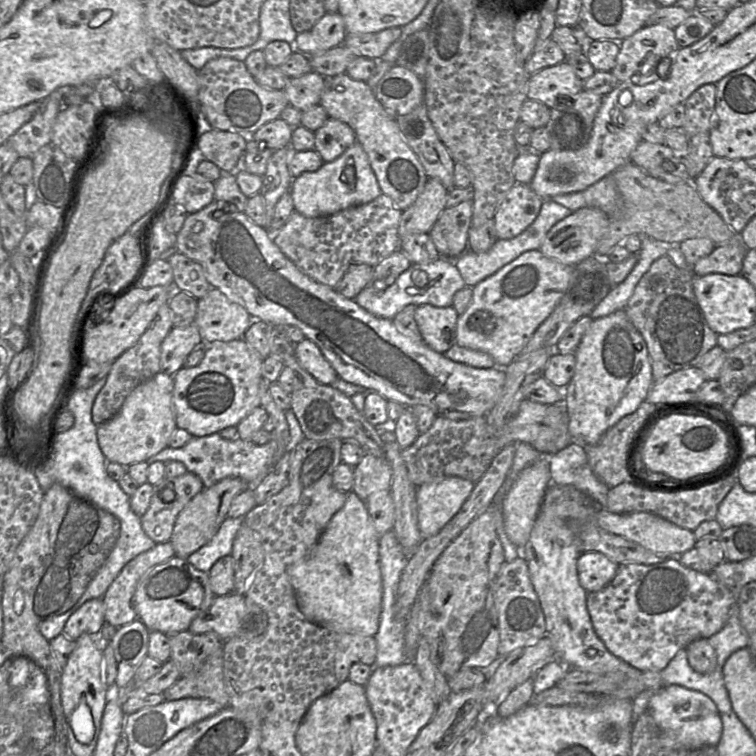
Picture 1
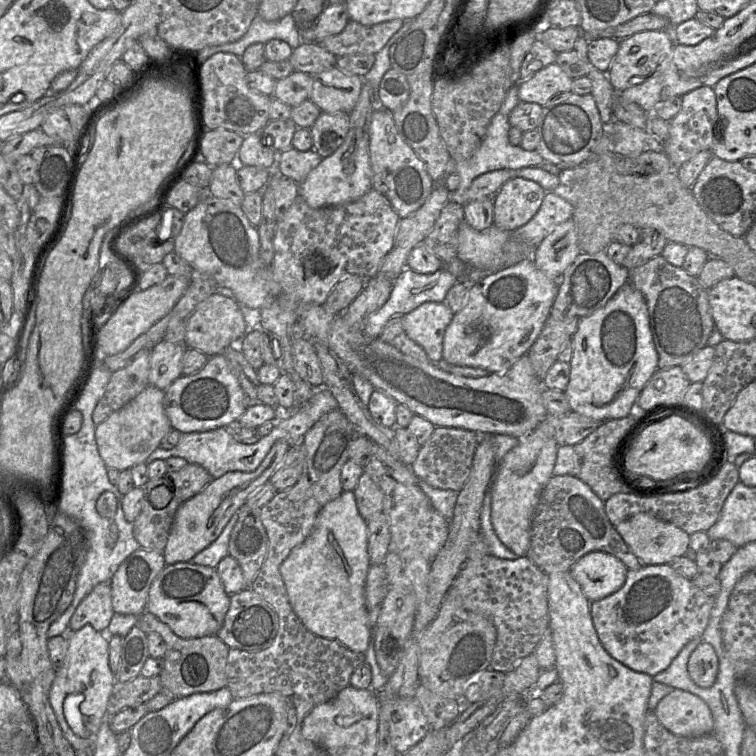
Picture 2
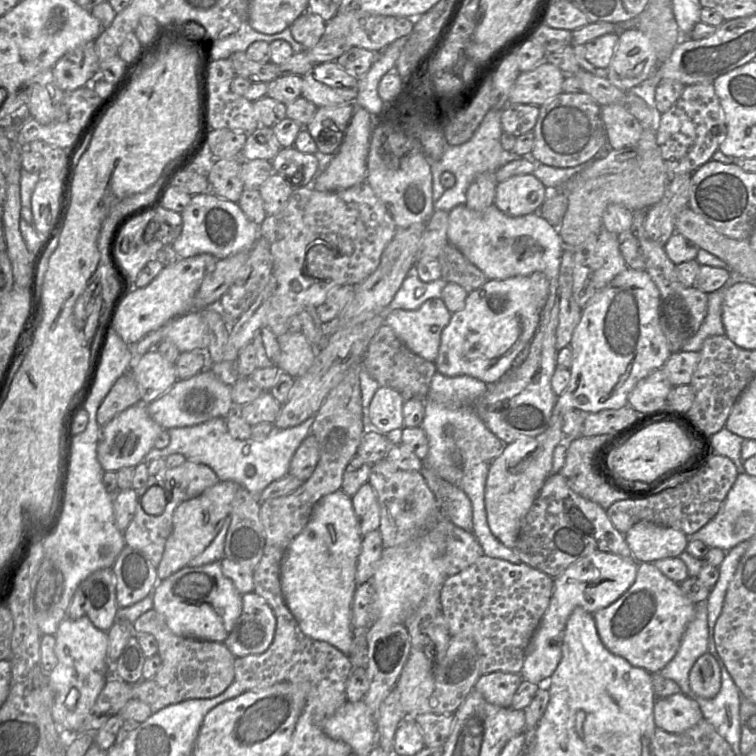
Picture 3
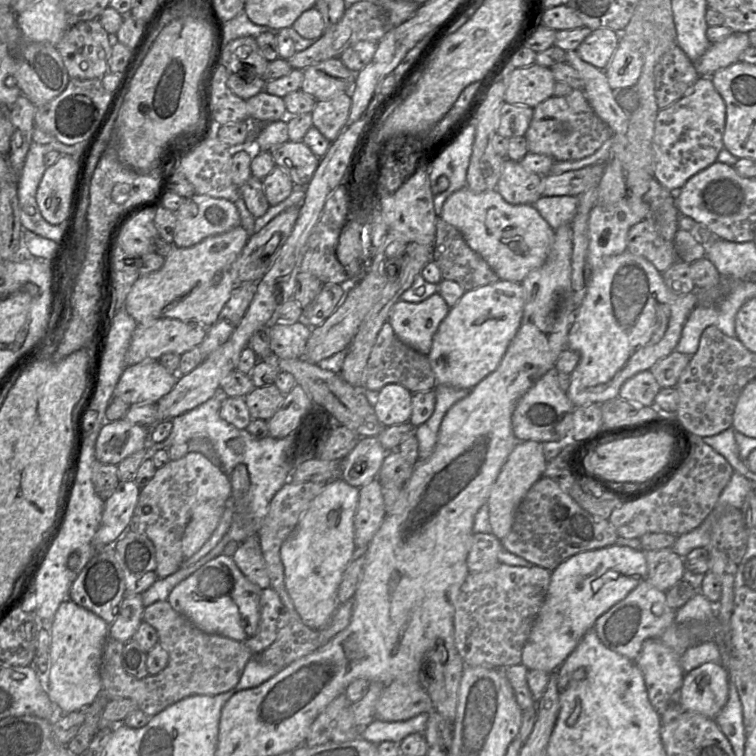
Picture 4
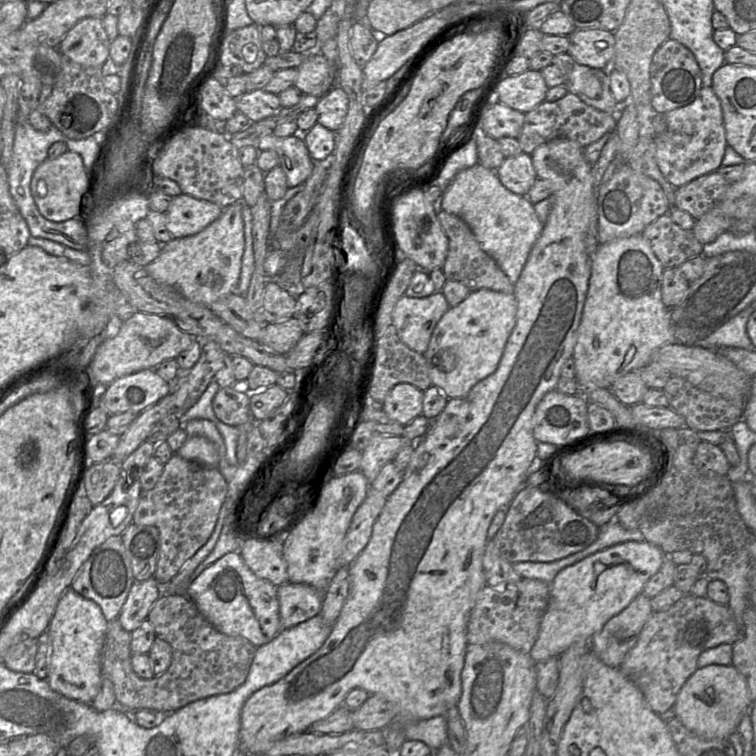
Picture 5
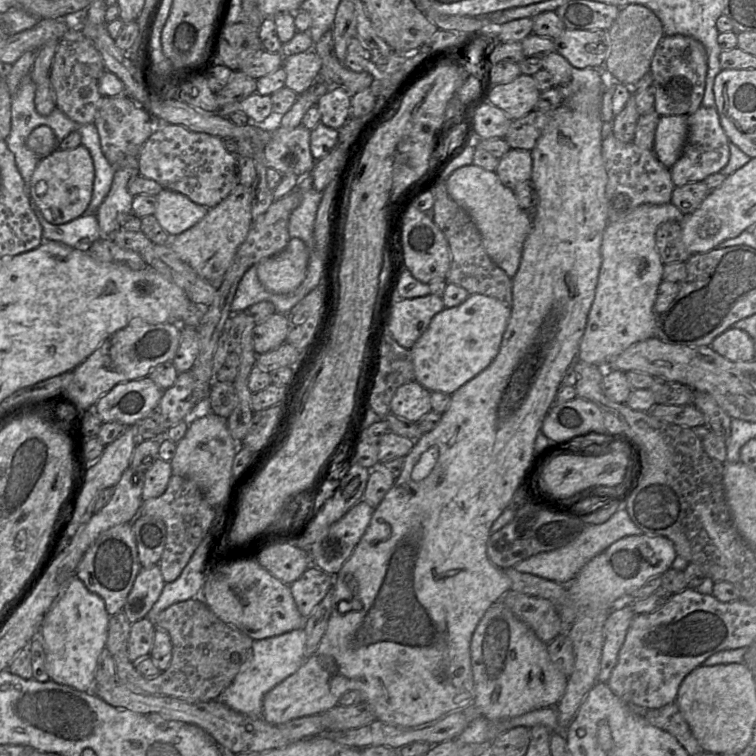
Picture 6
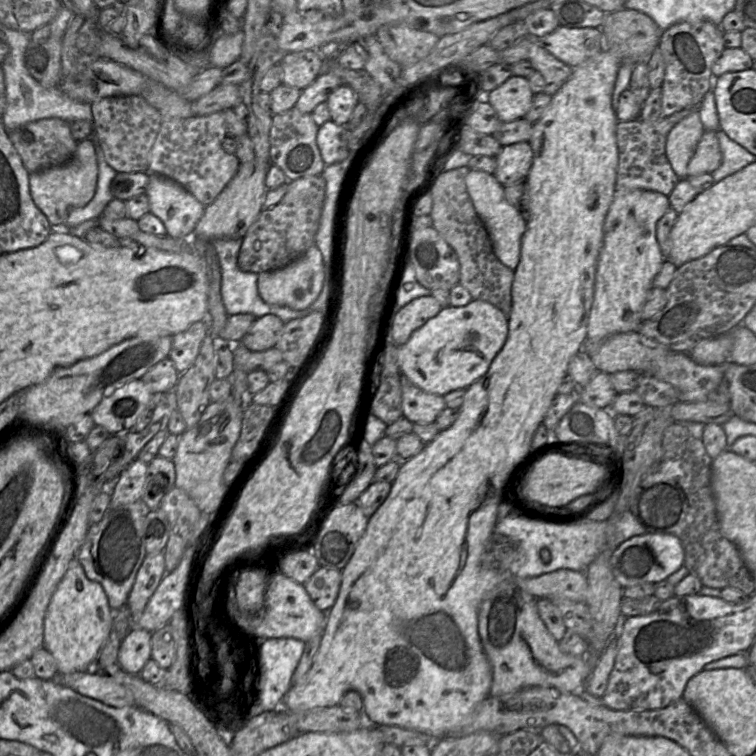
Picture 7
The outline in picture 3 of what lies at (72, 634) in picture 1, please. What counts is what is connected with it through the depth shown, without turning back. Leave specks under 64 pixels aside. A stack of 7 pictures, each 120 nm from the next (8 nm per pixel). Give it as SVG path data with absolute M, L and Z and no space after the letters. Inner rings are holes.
M105 568L95 571L79 584L68 607L67 617L76 620L86 616L96 628L107 632L116 621L118 609L115 574L112 568Z

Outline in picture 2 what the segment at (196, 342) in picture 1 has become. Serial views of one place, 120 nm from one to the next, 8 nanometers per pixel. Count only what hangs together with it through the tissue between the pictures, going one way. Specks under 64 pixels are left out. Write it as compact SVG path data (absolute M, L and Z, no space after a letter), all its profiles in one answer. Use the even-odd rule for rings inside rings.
M162 339L151 349L149 385L165 391L173 381L182 375L182 359L187 349L185 344L175 344Z

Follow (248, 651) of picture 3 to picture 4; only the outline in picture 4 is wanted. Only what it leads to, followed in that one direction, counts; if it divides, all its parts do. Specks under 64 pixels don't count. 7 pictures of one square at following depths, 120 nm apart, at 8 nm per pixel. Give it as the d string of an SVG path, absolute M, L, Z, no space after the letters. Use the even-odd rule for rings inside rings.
M269 587L260 594L260 619L257 632L243 642L253 656L268 648L287 624L288 614L277 592Z

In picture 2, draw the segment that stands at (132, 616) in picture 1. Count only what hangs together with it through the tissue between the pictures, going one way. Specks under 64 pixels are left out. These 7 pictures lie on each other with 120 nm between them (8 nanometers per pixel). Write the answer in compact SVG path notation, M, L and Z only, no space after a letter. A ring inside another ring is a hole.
M140 548L130 554L110 580L114 613L143 614L151 584L165 566L161 552Z

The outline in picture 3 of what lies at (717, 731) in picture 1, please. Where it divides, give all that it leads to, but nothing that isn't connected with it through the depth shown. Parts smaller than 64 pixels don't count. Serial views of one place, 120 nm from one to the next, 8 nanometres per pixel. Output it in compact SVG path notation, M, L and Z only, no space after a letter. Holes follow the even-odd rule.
M680 693L657 698L653 708L655 726L665 732L678 734L703 719L698 703Z

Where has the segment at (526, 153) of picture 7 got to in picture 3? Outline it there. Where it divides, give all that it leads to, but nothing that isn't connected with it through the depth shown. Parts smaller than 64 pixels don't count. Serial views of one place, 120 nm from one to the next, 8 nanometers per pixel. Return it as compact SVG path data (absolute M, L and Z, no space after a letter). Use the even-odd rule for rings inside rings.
M533 174L515 175L498 183L494 204L509 216L525 216L539 211L550 192Z

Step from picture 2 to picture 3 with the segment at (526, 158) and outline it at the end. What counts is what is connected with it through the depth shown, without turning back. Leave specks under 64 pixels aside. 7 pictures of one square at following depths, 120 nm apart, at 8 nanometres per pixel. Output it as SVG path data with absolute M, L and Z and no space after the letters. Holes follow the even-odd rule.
M491 108L468 141L456 146L446 145L442 157L437 161L431 161L435 209L449 212L458 205L464 205L469 185L477 175L484 172L495 172L507 163L521 158L513 151L507 151L502 147L500 141L503 132L501 125L502 111L503 109ZM444 172L451 172L455 175L456 184L451 189L445 190L441 184L440 177Z

